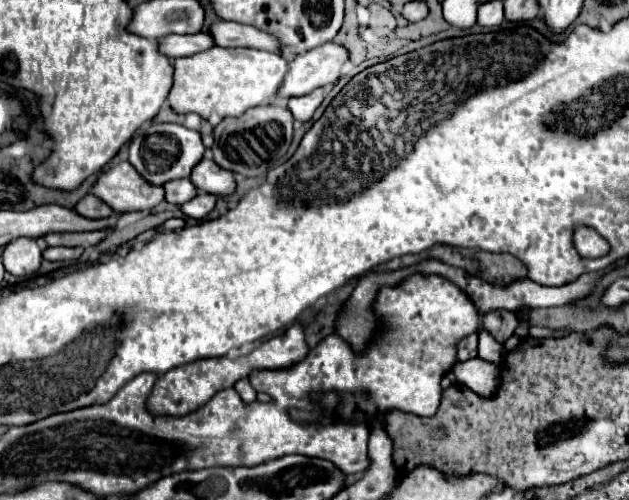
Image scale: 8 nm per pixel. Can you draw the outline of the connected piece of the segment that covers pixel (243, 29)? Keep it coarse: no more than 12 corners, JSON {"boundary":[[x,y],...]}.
{"boundary":[[216,21],[208,33],[220,47],[278,51],[278,41],[250,25]]}

